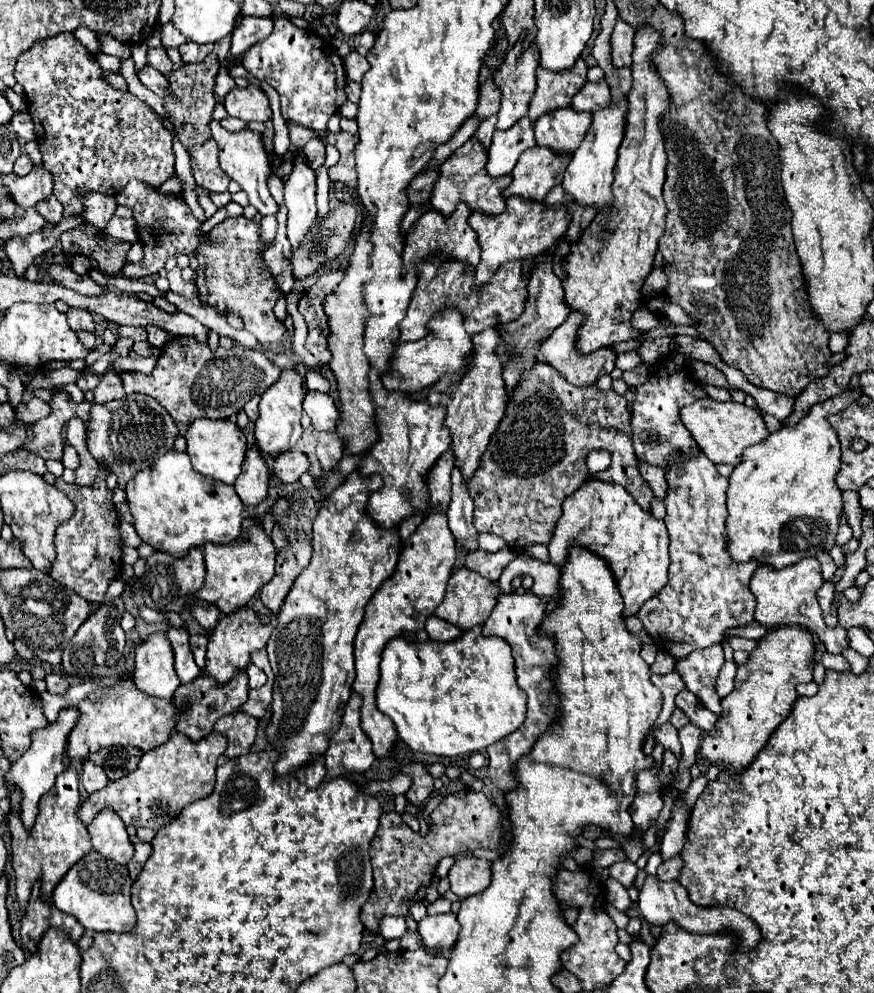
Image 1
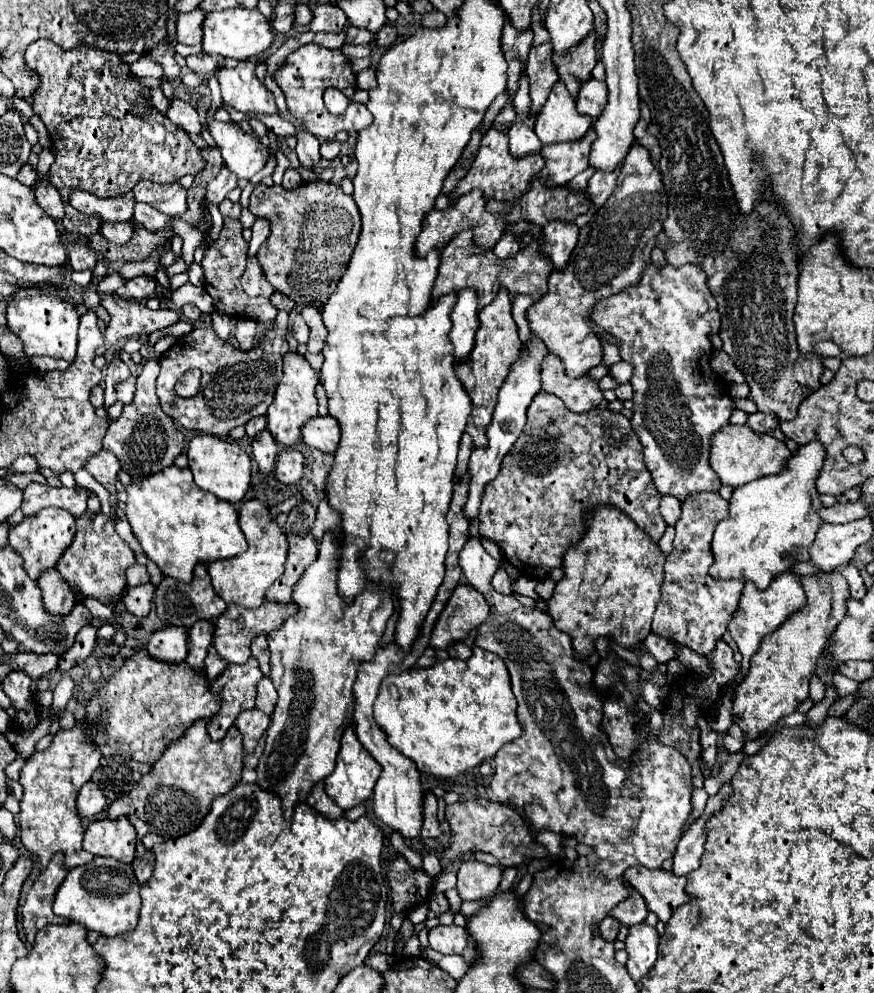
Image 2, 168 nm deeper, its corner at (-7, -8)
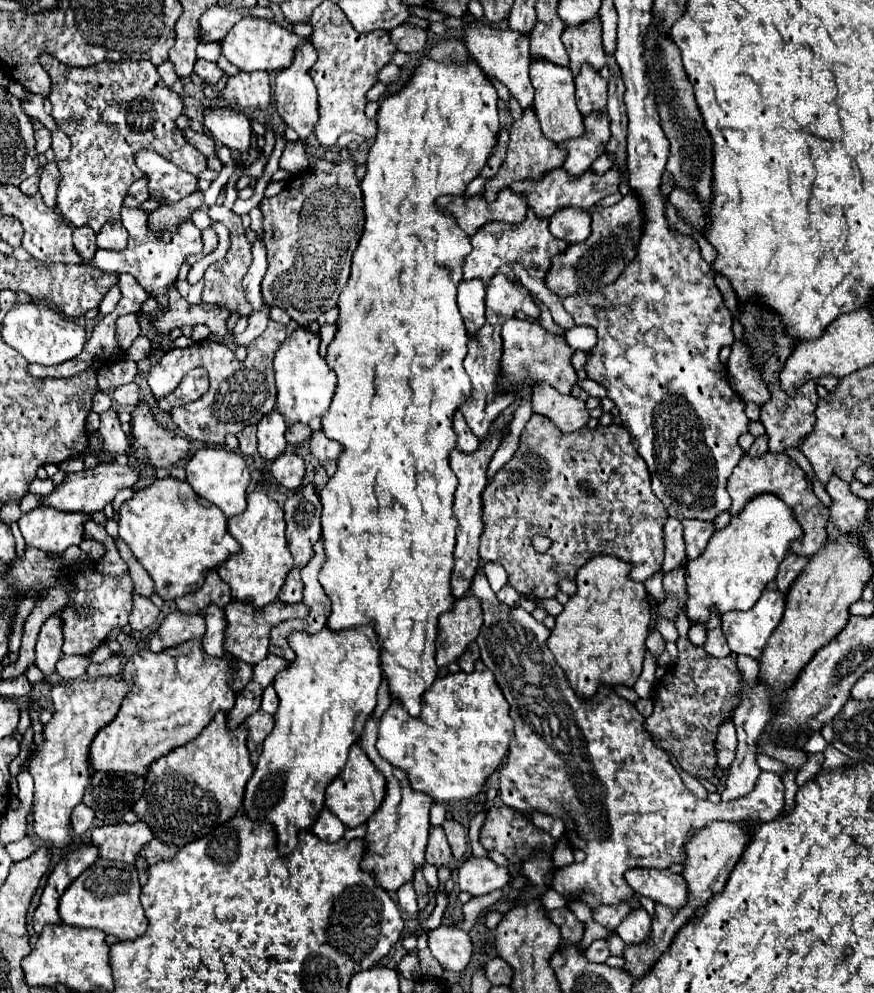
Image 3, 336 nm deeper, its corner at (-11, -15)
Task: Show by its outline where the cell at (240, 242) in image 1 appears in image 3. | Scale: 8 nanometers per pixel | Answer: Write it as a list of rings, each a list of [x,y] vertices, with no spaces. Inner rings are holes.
[[[214,205],[208,209],[208,215],[216,221],[222,221],[228,229],[230,229],[230,249],[226,253],[226,257],[218,263],[212,263],[206,273],[204,273],[204,291],[202,291],[202,303],[214,303],[214,305],[220,305],[220,307],[226,307],[230,313],[236,313],[240,317],[250,317],[254,313],[254,307],[246,301],[246,295],[244,295],[244,289],[242,289],[242,273],[248,271],[250,267],[250,261],[252,261],[252,253],[250,253],[250,243],[246,241],[244,237],[244,227],[240,223],[240,217],[222,207],[222,205]]]

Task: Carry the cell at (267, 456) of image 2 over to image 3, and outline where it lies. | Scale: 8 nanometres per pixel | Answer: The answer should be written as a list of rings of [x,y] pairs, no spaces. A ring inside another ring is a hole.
[[[278,411],[268,413],[260,423],[258,423],[258,453],[260,457],[274,461],[286,451],[286,427],[284,427],[284,417]]]

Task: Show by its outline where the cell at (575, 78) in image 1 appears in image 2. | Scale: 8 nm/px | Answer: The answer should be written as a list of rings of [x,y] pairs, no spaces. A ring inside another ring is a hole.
[[[596,34],[588,36],[588,40],[582,40],[580,44],[576,44],[576,48],[568,48],[570,52],[564,52],[564,56],[554,56],[554,62],[558,66],[558,76],[574,98],[578,96],[580,82],[590,78],[592,68],[598,62],[594,42],[596,42]]]

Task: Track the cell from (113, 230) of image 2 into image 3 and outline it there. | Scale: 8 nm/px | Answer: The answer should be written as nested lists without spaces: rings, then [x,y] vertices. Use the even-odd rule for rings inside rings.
[[[120,223],[108,225],[108,227],[104,227],[104,231],[98,233],[98,247],[120,251],[126,247],[126,239],[128,239],[128,231],[124,231],[124,227]]]

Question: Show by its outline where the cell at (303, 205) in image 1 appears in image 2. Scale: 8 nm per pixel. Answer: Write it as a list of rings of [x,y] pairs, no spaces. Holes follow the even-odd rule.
[[[296,126],[296,154],[300,158],[300,164],[304,168],[312,168],[320,162],[320,152],[318,152],[318,146],[320,142],[316,140],[316,136],[312,136],[310,132],[306,132],[302,126]]]

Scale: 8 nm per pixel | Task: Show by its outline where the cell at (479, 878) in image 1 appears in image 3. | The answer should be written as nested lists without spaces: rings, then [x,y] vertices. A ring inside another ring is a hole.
[[[470,857],[458,869],[458,885],[472,897],[482,897],[490,891],[502,889],[508,883],[508,869],[496,865],[492,859]]]

